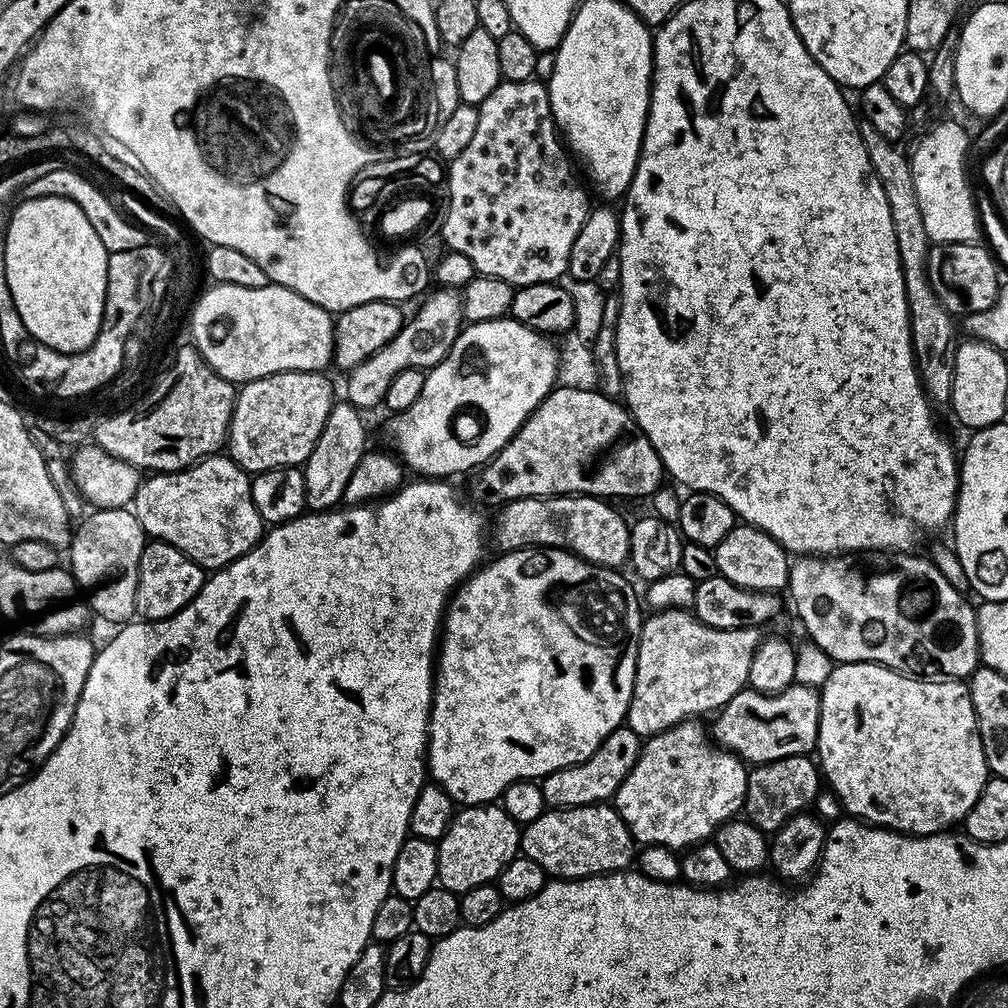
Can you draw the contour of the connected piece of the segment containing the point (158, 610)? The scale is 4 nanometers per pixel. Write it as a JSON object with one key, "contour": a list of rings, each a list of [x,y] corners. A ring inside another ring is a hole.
{"contour":[[[149,539],[138,562],[136,616],[148,622],[170,619],[196,597],[205,579],[205,569],[195,564],[186,554],[182,554],[182,550],[170,546],[165,540]]]}

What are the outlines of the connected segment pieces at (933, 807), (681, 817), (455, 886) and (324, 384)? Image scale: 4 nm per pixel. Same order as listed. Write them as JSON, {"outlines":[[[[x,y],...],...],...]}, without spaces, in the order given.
{"outlines":[[[[854,662],[853,664],[837,663],[826,682],[819,689],[820,721],[818,722],[818,738],[814,749],[815,759],[823,779],[832,787],[834,795],[840,799],[849,817],[878,828],[890,828],[893,832],[902,832],[910,836],[932,836],[959,825],[970,806],[978,802],[978,794],[990,779],[986,766],[986,754],[982,750],[982,738],[978,730],[978,722],[974,714],[974,702],[970,702],[970,690],[967,683],[960,678],[921,678],[916,674],[895,672],[885,664],[875,662]]],[[[689,718],[682,721],[681,724],[675,724],[673,728],[667,728],[658,734],[647,737],[640,745],[638,762],[634,762],[634,766],[630,770],[630,774],[626,774],[622,786],[618,786],[614,797],[614,807],[616,813],[622,818],[622,822],[628,827],[628,833],[632,835],[632,839],[637,845],[661,844],[667,848],[687,850],[694,844],[702,844],[709,838],[715,837],[716,829],[721,828],[727,820],[733,819],[743,809],[749,769],[746,767],[745,761],[741,760],[740,757],[729,752],[726,748],[717,746],[710,735],[709,729],[707,732],[700,723],[699,719]]],[[[499,803],[464,806],[453,816],[446,834],[438,842],[439,887],[457,894],[474,886],[491,884],[497,874],[520,852],[521,825]]],[[[279,372],[266,378],[249,380],[243,385],[237,391],[228,427],[226,452],[231,460],[249,474],[303,465],[314,450],[314,442],[318,442],[318,434],[322,434],[322,426],[326,426],[326,418],[334,403],[332,384],[326,377],[324,372]]]]}

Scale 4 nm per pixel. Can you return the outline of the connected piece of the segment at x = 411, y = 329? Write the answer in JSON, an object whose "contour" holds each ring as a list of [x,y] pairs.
{"contour":[[[437,287],[435,291],[429,291],[423,297],[424,305],[413,316],[410,316],[395,338],[386,346],[382,346],[382,350],[366,358],[366,362],[362,362],[347,373],[347,403],[361,410],[372,408],[375,404],[383,405],[386,390],[390,390],[390,382],[398,374],[402,374],[402,370],[411,368],[427,370],[433,368],[438,362],[442,362],[442,358],[446,358],[446,354],[452,349],[458,338],[460,329],[465,327],[466,321],[459,291],[441,287]]]}

